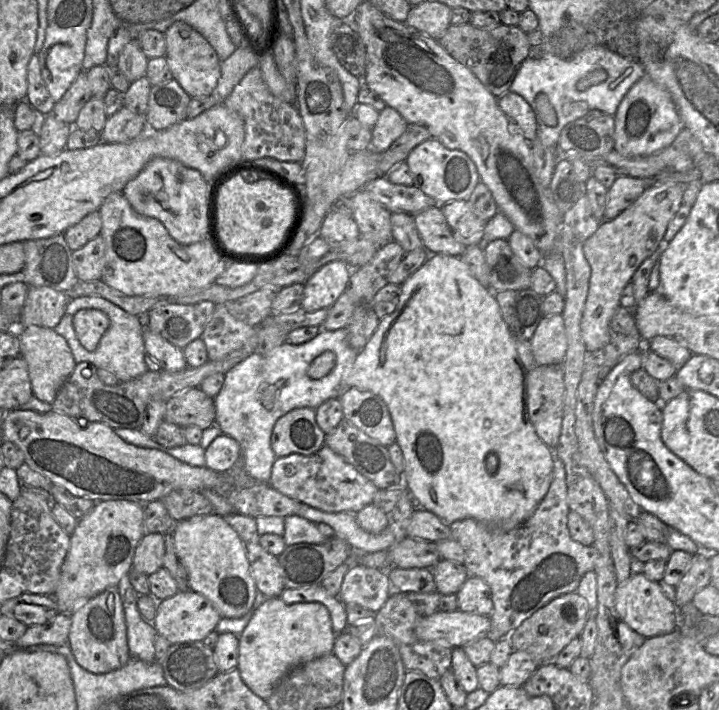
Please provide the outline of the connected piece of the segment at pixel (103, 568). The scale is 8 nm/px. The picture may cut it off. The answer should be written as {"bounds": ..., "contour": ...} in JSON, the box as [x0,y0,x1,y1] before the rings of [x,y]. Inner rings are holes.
{"bounds":[53,501,144,614],"contour":[[[100,501],[95,503],[89,514],[78,520],[77,526],[70,536],[70,547],[61,568],[58,587],[53,596],[60,613],[72,614],[90,598],[108,587],[118,586],[122,576],[130,572],[136,547],[144,536],[143,511],[144,504],[134,501]]]}

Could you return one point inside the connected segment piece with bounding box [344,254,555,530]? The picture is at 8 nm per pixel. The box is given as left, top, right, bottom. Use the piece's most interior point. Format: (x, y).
(444, 362)

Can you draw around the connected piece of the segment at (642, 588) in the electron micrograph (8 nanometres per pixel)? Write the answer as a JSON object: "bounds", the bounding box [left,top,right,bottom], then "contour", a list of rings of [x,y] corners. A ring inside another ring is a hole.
{"bounds":[616,573,677,639],"contour":[[[643,573],[632,574],[626,582],[619,584],[616,590],[616,610],[632,630],[646,639],[663,636],[677,629],[677,605],[664,592],[660,583],[648,580]]]}

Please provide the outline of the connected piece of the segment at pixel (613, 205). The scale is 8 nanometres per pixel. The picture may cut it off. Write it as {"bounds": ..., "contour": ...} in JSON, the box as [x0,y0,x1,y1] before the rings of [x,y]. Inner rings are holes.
{"bounds":[604,176,648,220],"contour":[[[617,176],[608,189],[604,220],[612,220],[629,207],[648,187],[647,179]]]}

